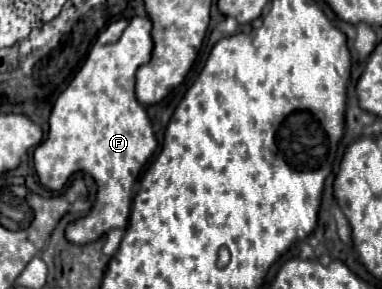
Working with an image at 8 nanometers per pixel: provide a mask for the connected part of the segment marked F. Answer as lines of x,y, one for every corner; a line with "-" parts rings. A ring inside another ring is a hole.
131,17
111,23
95,41
93,49
89,51
85,63
75,73
67,89
57,97
53,103
51,115
49,115
49,135
45,141
41,141
33,151
33,163
35,171
39,175
39,181
48,190
62,191
75,171
87,171
95,183
97,183
97,199
89,211
89,215
75,219
67,225
67,239
77,245
91,243
105,235
109,229
125,227
131,207
131,193
133,185
139,177
139,171
147,163
147,159
157,149
157,141
153,135
151,121
147,117
145,107
135,99
135,73
141,65
145,65
151,59
151,21
149,17

